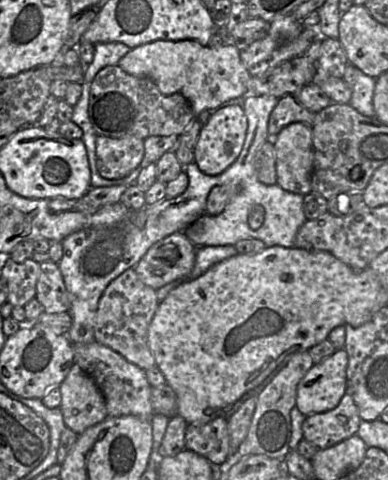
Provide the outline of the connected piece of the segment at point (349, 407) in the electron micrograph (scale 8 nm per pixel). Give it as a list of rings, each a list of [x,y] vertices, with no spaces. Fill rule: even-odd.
[[[345,393],[334,409],[306,416],[303,438],[318,449],[329,448],[357,434],[360,421],[353,398]]]

